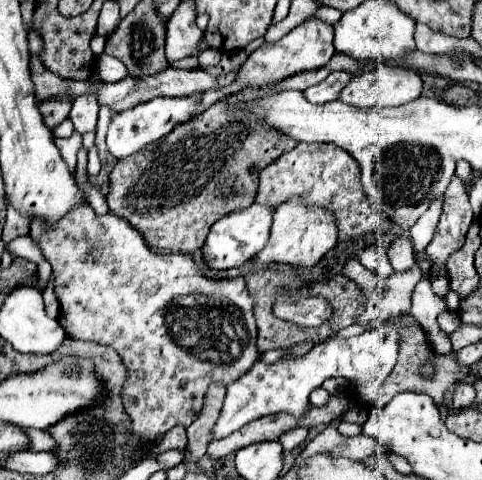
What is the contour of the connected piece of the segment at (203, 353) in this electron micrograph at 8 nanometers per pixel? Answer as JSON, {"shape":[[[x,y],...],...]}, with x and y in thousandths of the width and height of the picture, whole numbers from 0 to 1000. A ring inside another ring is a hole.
{"shape":[[[187,429],[158,433],[108,475],[71,458],[62,492],[83,508],[87,529],[108,550],[112,608],[129,642],[120,671],[137,683],[137,696],[232,721],[266,771],[266,792],[249,825],[257,854],[274,871],[270,904],[278,913],[278,942],[270,958],[278,967],[295,958],[295,938],[336,917],[353,892],[373,883],[390,888],[411,871],[440,796],[477,800],[535,750],[531,667],[523,654],[527,625],[502,579],[436,583],[394,533],[324,529],[261,458],[237,446],[203,450]]]}

